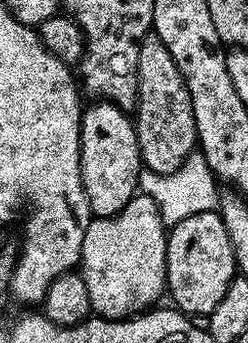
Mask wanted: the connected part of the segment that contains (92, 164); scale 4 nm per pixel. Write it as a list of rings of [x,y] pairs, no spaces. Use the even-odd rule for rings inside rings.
[[[96,100],[93,106],[85,105],[80,116],[80,171],[86,200],[93,215],[98,218],[114,217],[122,212],[127,202],[138,193],[142,163],[140,149],[136,139],[136,127],[133,119],[125,111],[117,108],[113,102]]]

